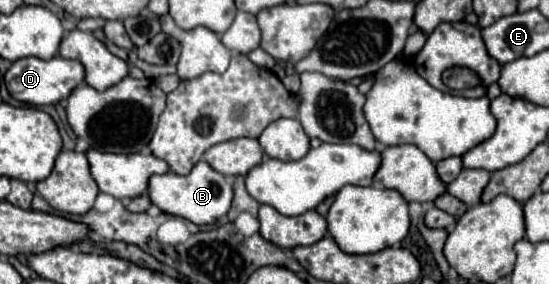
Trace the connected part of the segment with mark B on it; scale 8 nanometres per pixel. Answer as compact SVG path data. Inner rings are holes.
M200 161L188 175L176 175L174 171L168 171L164 175L152 175L150 187L148 187L150 199L154 205L158 205L168 215L184 217L196 225L214 225L230 211L232 205L232 185L226 181L226 177L218 171L214 171L206 161Z

